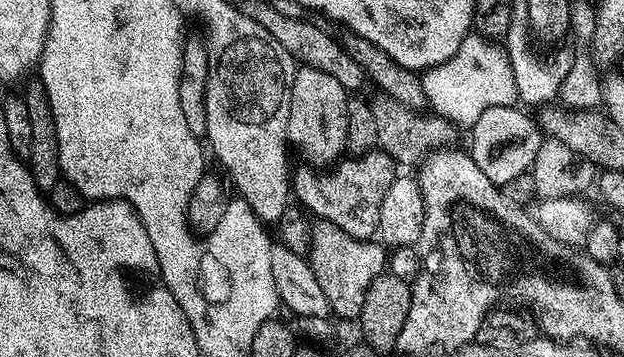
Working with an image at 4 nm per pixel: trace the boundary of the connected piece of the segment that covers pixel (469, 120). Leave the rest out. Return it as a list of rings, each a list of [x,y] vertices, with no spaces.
[[[470,32],[451,60],[420,75],[428,109],[436,117],[445,118],[458,128],[471,128],[487,108],[512,106],[518,101],[510,51],[500,50],[497,46],[500,45],[484,34]]]

